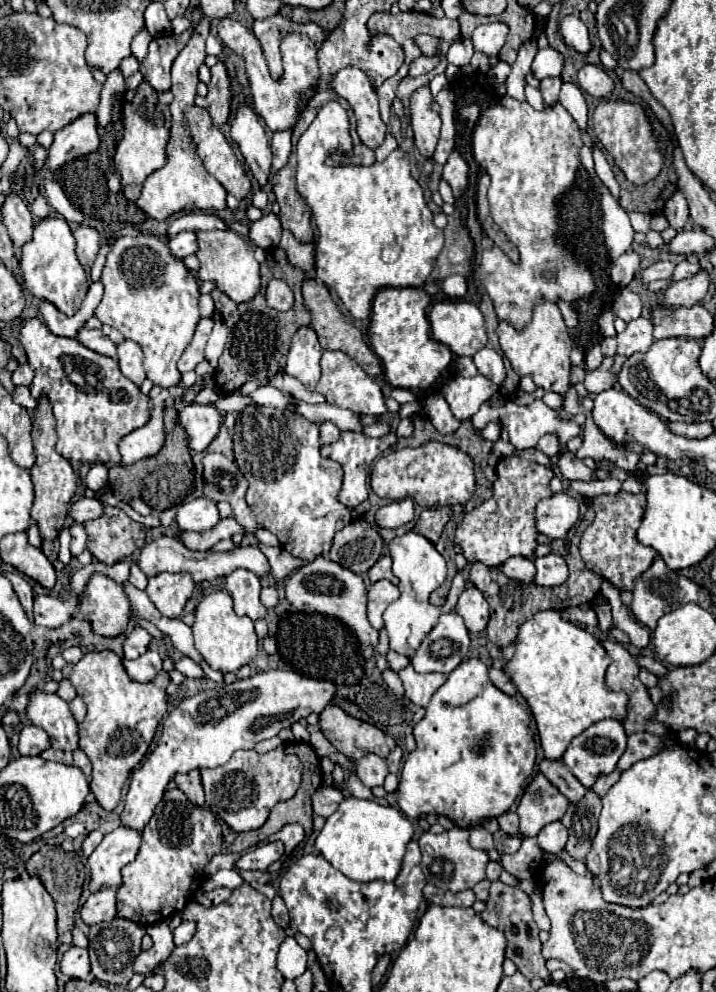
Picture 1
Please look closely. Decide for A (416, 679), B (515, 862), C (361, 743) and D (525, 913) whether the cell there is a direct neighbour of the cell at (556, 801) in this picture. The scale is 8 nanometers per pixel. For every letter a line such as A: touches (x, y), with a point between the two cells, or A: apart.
A: apart
B: touches (528, 835)
C: apart
D: apart

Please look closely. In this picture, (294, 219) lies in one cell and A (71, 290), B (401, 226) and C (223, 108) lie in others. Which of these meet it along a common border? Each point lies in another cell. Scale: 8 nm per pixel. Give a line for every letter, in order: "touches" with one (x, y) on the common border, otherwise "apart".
A: apart
B: touches (306, 202)
C: apart

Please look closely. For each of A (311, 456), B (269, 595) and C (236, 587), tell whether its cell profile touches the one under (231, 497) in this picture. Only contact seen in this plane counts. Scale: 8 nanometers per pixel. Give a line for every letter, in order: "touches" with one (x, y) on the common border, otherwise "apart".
A: touches (245, 494)
B: apart
C: apart

